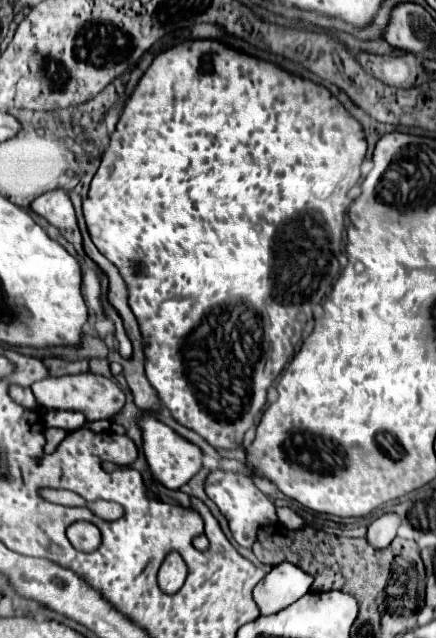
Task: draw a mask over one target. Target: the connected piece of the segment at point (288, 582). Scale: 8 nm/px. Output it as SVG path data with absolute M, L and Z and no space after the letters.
M294 564L274 566L254 588L254 602L260 608L260 614L276 614L286 606L302 598L312 584L312 576L302 572Z

